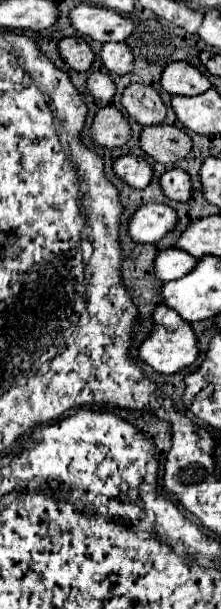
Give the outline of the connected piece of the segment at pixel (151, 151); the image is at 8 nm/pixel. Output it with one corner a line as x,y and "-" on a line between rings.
154,124
154,126
142,128
140,148
154,162
178,162
190,152
192,140
184,130
176,126

